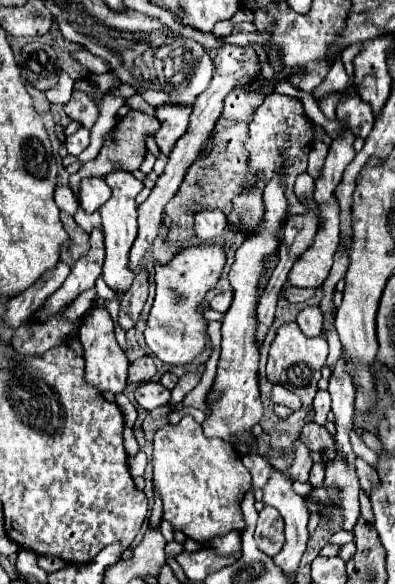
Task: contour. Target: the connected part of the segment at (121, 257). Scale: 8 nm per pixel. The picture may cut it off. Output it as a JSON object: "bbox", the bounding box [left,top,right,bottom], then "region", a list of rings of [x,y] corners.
{"bbox":[100,170,144,296],"region":[[[116,170],[116,172],[108,174],[106,182],[112,188],[112,196],[100,210],[100,214],[102,214],[102,232],[106,236],[106,258],[104,258],[104,264],[102,264],[102,278],[120,296],[120,294],[130,290],[132,280],[134,280],[134,272],[128,268],[128,254],[130,254],[130,248],[134,244],[136,230],[138,230],[138,224],[136,224],[138,214],[136,214],[134,198],[144,186],[130,172],[122,172],[122,170]]]}

